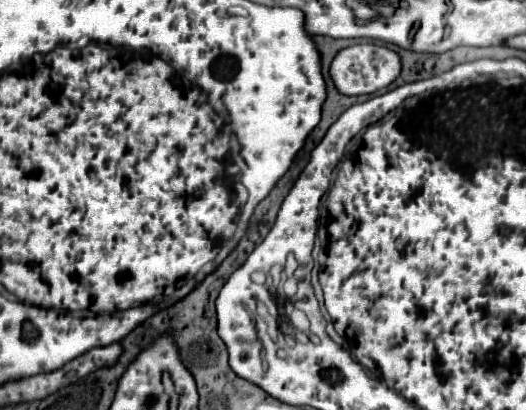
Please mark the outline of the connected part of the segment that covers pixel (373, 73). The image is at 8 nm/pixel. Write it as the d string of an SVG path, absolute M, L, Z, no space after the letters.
M357 43L351 47L341 49L335 59L331 61L329 67L329 75L337 87L339 93L343 95L369 95L375 93L383 87L387 87L389 83L395 81L395 77L401 71L401 63L399 63L399 55L387 47L381 45L373 45L373 43Z

